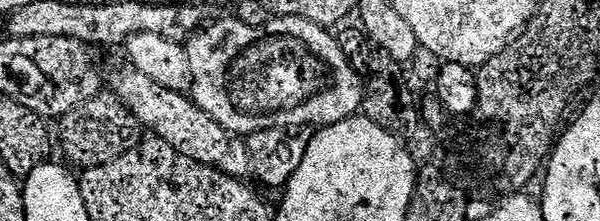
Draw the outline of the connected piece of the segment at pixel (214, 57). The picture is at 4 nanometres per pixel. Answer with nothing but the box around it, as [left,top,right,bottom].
[185,17,365,135]

